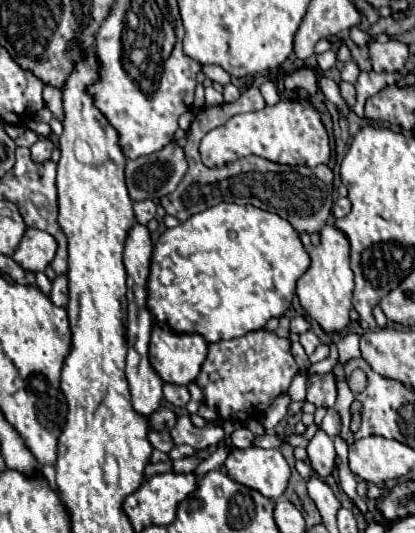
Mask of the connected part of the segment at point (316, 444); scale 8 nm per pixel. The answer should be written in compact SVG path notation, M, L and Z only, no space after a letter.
M317 431L309 445L307 445L307 455L311 459L311 467L315 469L317 475L327 477L331 475L333 467L335 467L335 447L333 447L333 439L325 433L325 431Z

